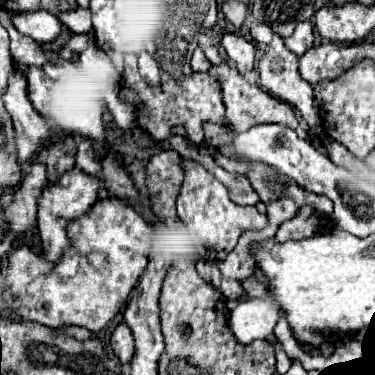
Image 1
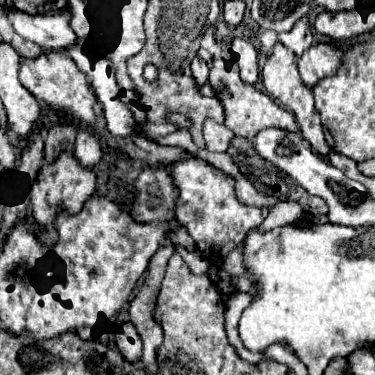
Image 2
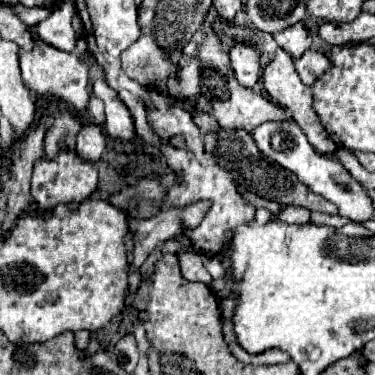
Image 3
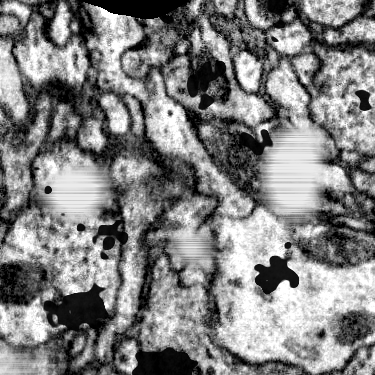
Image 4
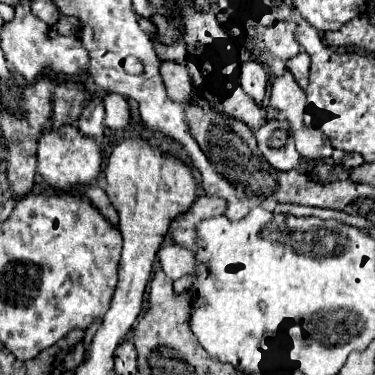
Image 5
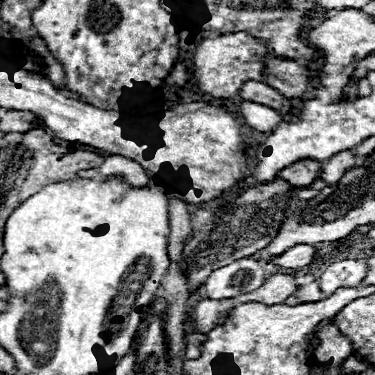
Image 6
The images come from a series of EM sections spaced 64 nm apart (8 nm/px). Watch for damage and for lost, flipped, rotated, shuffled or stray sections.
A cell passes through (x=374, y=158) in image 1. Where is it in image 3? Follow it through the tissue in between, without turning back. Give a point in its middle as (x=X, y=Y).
(x=372, y=162)

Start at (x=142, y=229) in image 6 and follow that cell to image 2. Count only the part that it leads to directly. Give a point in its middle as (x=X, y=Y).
(x=321, y=290)

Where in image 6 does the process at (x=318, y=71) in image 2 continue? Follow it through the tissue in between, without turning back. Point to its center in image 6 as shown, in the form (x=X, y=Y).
(x=308, y=293)

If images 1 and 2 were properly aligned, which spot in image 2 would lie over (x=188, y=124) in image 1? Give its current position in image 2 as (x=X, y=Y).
(x=191, y=130)

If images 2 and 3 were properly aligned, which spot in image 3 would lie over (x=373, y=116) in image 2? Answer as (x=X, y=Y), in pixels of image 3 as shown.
(x=374, y=109)

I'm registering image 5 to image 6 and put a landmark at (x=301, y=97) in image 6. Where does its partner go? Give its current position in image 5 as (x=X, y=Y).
(x=90, y=76)

